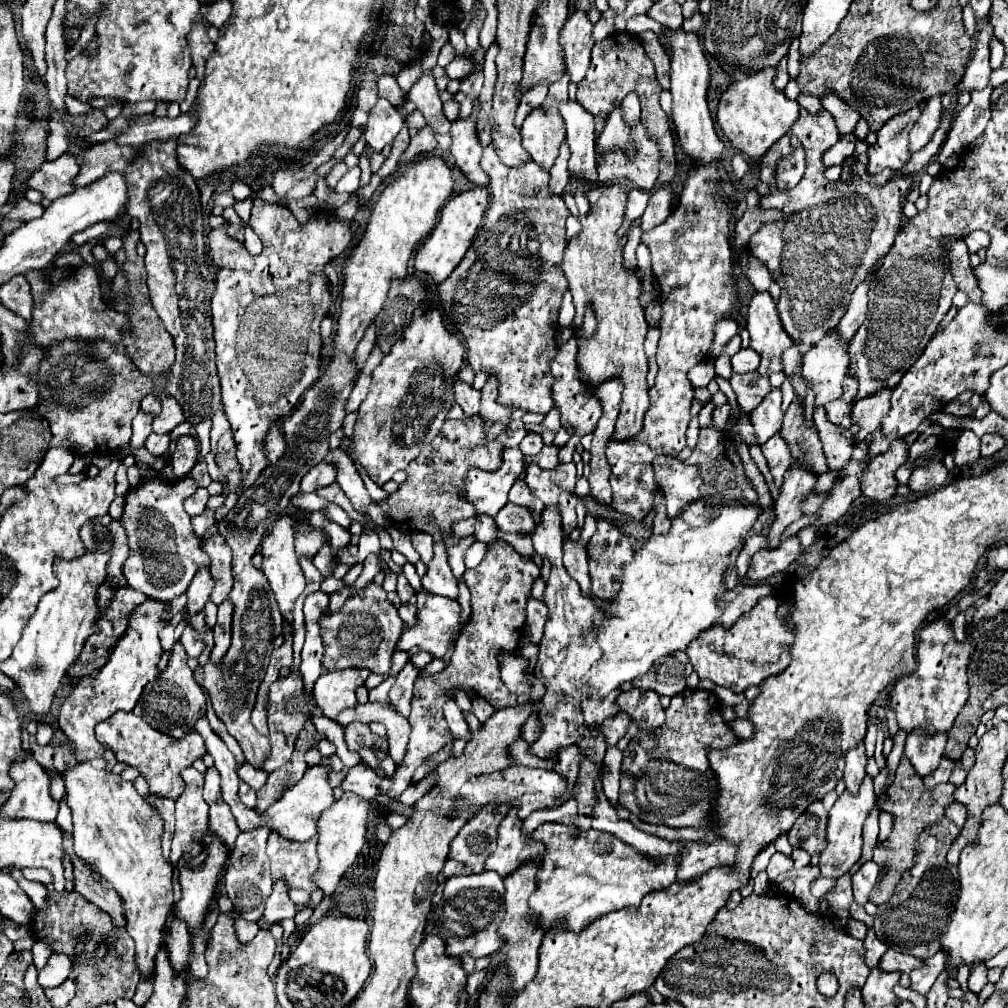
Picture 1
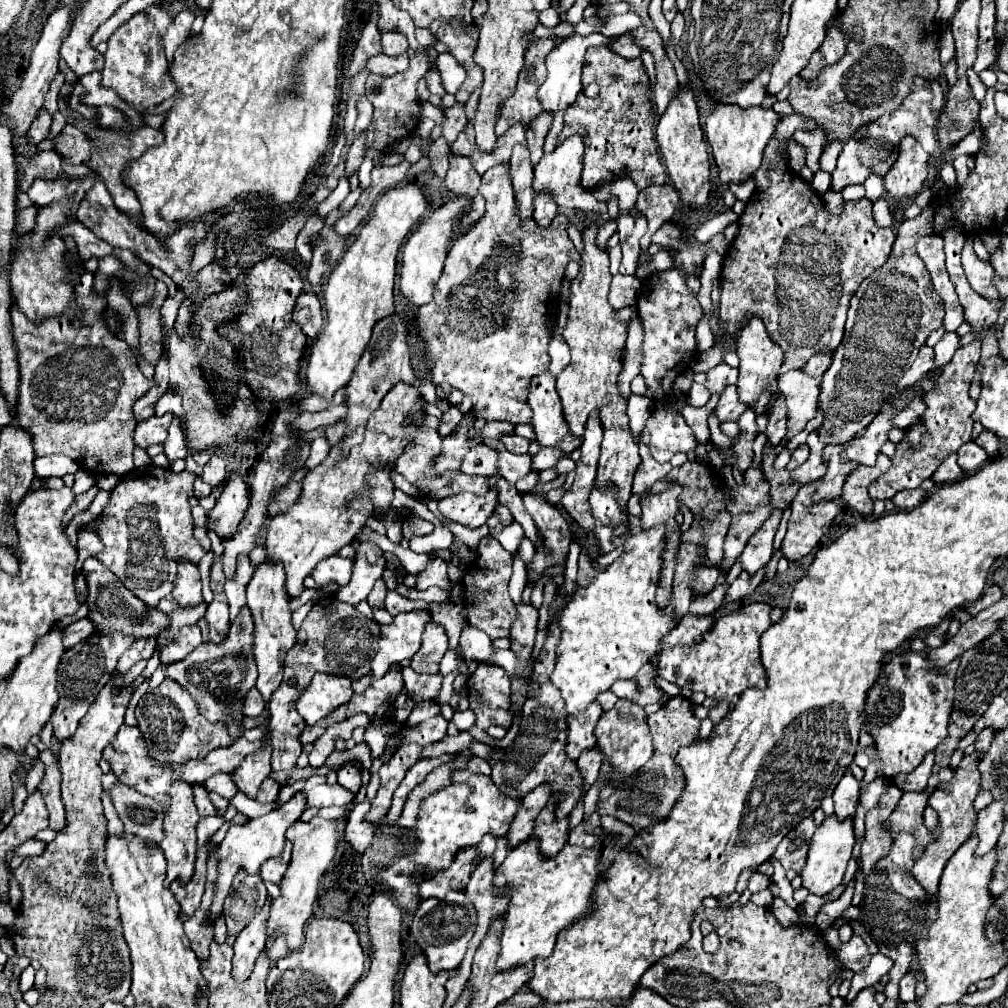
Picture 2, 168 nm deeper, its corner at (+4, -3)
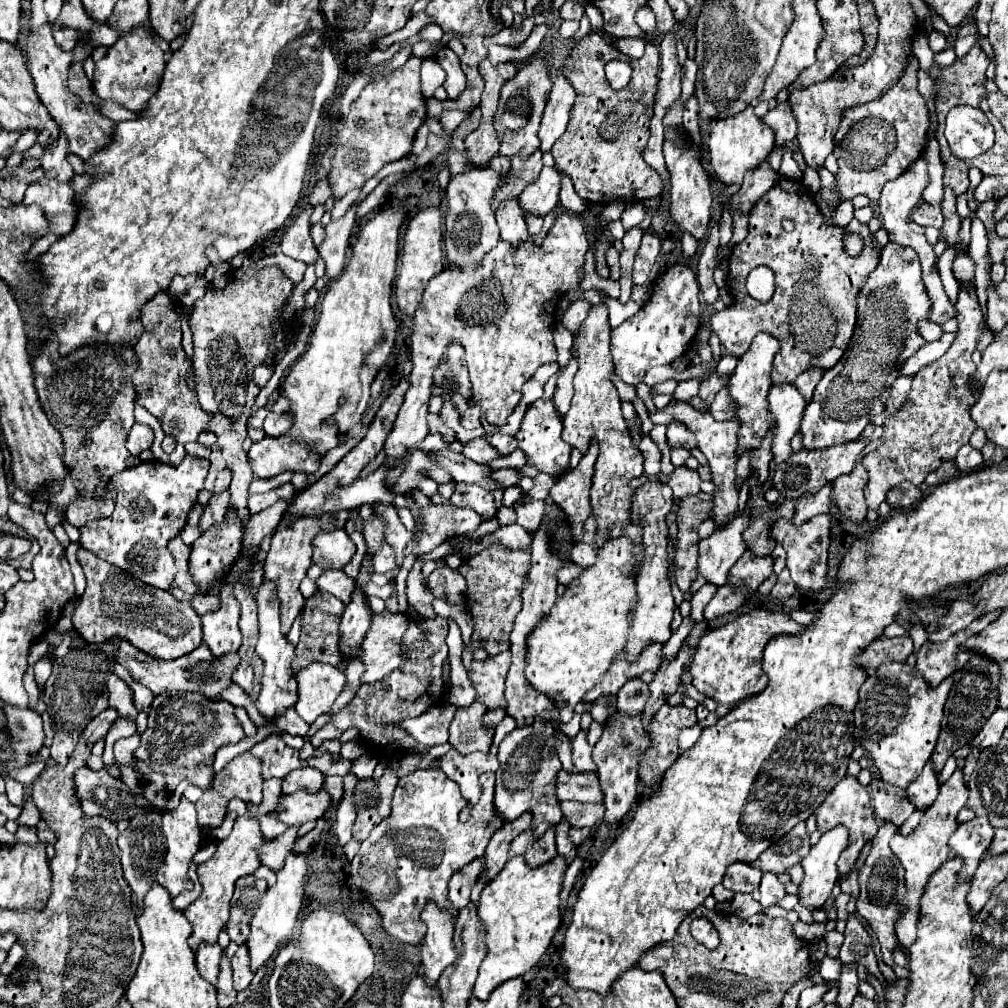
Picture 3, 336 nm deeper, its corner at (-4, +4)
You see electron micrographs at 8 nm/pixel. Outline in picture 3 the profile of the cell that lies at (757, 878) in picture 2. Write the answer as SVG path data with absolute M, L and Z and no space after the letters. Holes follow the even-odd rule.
M732 863L726 869L726 877L722 885L734 893L752 893L758 889L762 879L762 871L746 865L746 863Z

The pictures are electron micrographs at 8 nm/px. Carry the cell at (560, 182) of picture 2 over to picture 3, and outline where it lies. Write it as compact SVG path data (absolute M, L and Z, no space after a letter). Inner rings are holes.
M546 167L540 171L538 181L518 195L518 203L522 205L524 215L546 215L558 205L558 193L560 173L554 167Z

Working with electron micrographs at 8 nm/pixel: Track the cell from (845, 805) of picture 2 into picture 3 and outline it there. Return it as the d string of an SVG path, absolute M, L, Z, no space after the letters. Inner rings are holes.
M844 777L830 791L830 795L824 799L824 803L816 809L816 827L818 827L818 831L824 833L824 831L828 831L828 829L832 829L836 825L844 825L848 829L848 845L842 851L842 857L838 859L838 873L840 873L840 877L844 877L854 869L862 847L866 843L870 843L874 839L874 833L878 831L878 821L874 817L872 797L868 793L868 787L862 787L856 777Z

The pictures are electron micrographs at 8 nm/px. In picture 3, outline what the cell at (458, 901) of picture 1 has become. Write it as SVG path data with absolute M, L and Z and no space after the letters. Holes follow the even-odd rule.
M430 903L422 911L422 921L426 923L428 931L420 945L420 965L422 965L422 975L426 979L426 985L434 987L442 971L448 965L452 965L458 955L452 941L456 917Z

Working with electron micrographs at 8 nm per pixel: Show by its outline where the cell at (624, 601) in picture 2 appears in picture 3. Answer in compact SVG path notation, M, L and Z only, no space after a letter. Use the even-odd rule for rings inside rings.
M618 537L602 543L596 551L596 563L584 569L580 577L576 577L572 583L566 585L562 601L558 599L550 609L550 613L544 615L542 621L538 621L538 625L530 631L526 639L528 653L526 653L524 677L536 691L548 695L554 701L560 713L558 717L560 723L568 723L572 719L576 703L580 703L584 693L602 679L602 675L612 665L612 661L624 651L626 633L630 625L628 609L636 601L636 577L630 577L630 569L642 567L642 561L644 561L644 547L634 545L628 537Z

